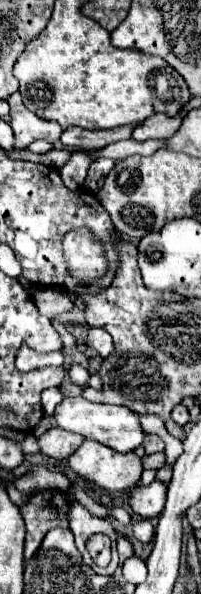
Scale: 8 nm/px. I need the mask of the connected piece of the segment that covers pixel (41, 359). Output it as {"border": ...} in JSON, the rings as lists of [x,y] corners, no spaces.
{"border":[[[20,350],[16,358],[16,368],[18,370],[34,370],[42,366],[62,366],[64,356],[62,352],[52,352],[52,354],[32,354],[32,350]]]}

